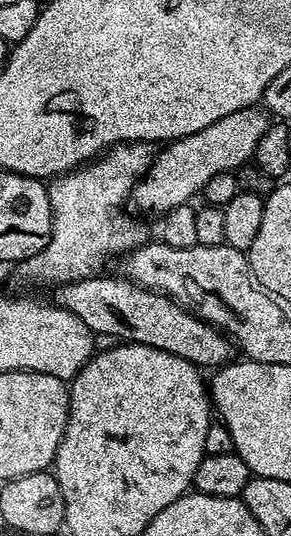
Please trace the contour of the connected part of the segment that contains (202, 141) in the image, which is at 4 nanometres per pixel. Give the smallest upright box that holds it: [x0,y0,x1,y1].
[130,106,269,216]

